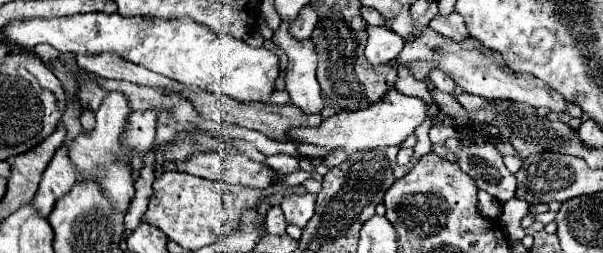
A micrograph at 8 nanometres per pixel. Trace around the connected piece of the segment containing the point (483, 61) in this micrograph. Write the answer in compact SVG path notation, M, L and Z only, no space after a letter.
M401 51L397 59L399 61L427 59L435 63L437 69L449 73L461 91L471 95L479 95L485 99L511 99L519 103L529 103L533 107L549 107L551 111L565 113L565 99L557 91L553 91L545 81L527 73L513 73L503 63L495 65L495 55L493 67L489 67L489 51Z

